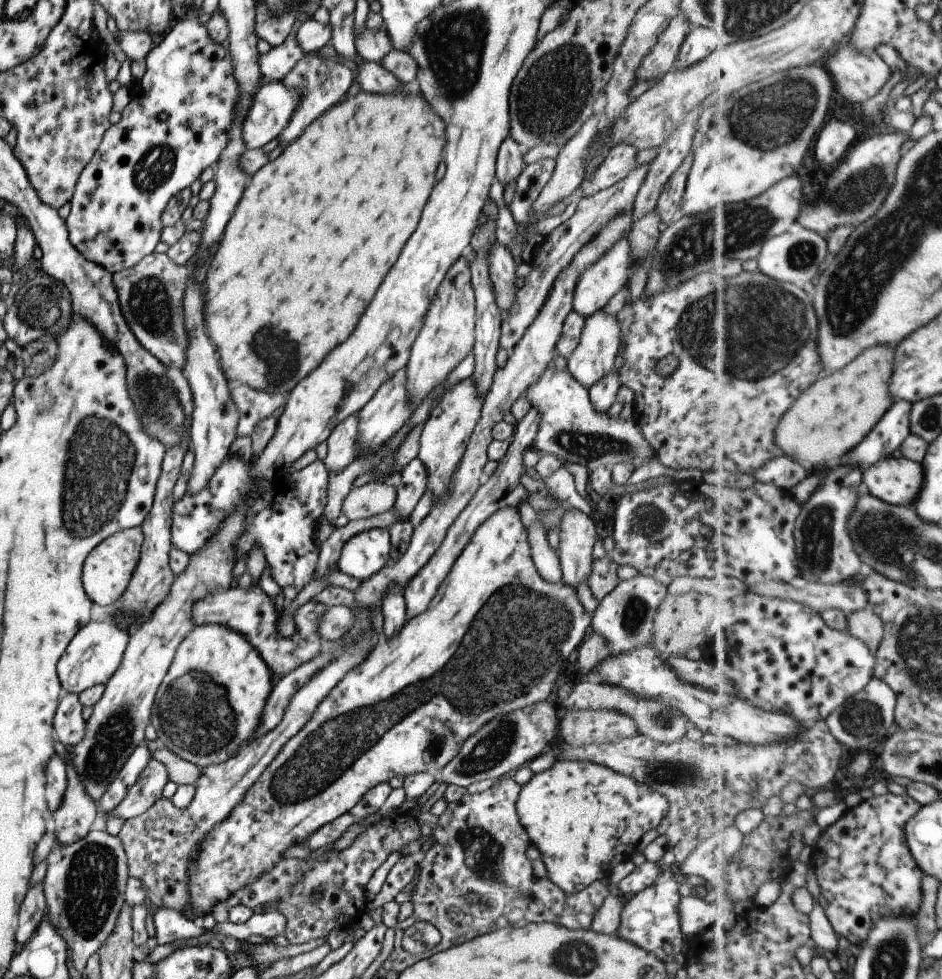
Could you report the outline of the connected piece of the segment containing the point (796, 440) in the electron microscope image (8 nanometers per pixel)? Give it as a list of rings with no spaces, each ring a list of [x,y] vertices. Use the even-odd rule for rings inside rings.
[[[876,346],[866,350],[852,366],[816,382],[792,407],[792,414],[780,422],[776,438],[786,456],[818,471],[835,467],[846,454],[858,449],[896,402],[888,382],[894,374],[894,358],[892,346]]]

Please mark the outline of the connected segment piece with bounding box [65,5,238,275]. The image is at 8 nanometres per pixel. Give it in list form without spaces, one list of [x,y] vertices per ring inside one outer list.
[[[185,5],[179,12],[177,24],[166,36],[157,40],[152,50],[146,55],[146,72],[139,82],[140,92],[124,108],[119,122],[110,125],[110,128],[104,133],[96,154],[84,166],[84,170],[82,170],[82,174],[80,174],[80,178],[78,178],[76,183],[74,196],[70,200],[71,209],[65,221],[68,227],[68,234],[70,234],[68,238],[72,242],[72,246],[79,250],[80,254],[84,255],[84,258],[104,266],[112,275],[115,272],[134,266],[137,262],[140,262],[141,258],[154,251],[156,244],[161,240],[161,230],[163,229],[162,214],[164,214],[164,209],[168,206],[171,198],[190,186],[208,167],[215,166],[220,156],[222,156],[222,150],[228,146],[228,132],[230,132],[230,126],[232,126],[232,122],[236,118],[236,98],[238,98],[238,82],[236,82],[236,76],[234,76],[234,64],[232,63],[230,50],[224,48],[222,44],[216,44],[210,38],[206,25],[200,24],[198,14],[190,6]]]

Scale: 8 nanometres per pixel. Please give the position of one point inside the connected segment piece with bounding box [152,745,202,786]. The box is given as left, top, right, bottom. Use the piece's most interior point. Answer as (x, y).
(180, 771)

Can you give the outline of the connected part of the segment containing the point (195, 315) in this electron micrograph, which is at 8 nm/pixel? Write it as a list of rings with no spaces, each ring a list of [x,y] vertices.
[[[192,278],[184,294],[184,324],[188,330],[188,352],[184,376],[192,391],[194,410],[191,416],[191,447],[194,452],[193,470],[188,480],[186,492],[196,494],[206,488],[208,480],[218,466],[226,460],[229,448],[239,428],[240,410],[230,398],[228,380],[220,367],[219,354],[205,329],[204,298],[200,296],[200,286]]]

